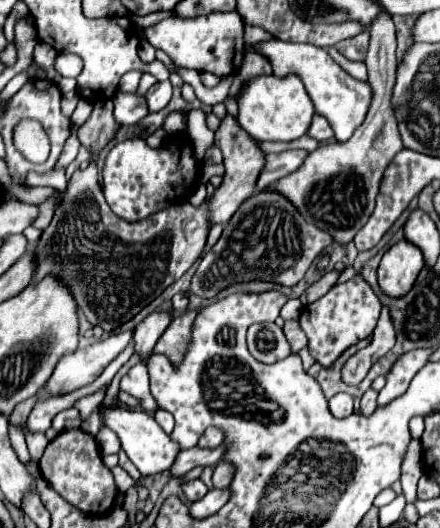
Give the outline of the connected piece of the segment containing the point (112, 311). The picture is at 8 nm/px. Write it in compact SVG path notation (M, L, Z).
M226 115L218 127L214 145L222 149L226 169L222 185L214 195L206 197L200 207L182 201L138 223L128 223L108 209L98 185L96 163L90 163L84 171L76 171L68 183L62 205L36 243L38 271L34 281L40 281L48 273L60 277L72 289L78 309L92 325L100 325L104 331L114 331L124 325L124 315L126 321L130 321L194 265L204 251L210 227L218 223L226 225L242 201L246 201L250 193L256 193L264 153L232 115Z

